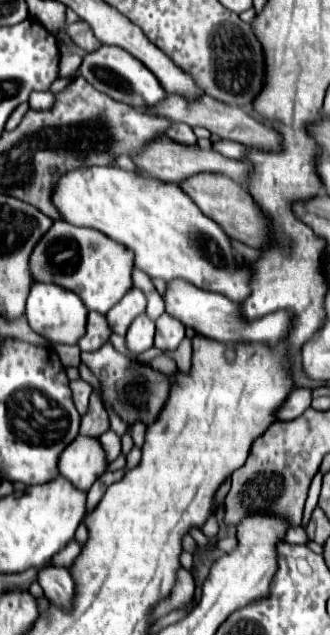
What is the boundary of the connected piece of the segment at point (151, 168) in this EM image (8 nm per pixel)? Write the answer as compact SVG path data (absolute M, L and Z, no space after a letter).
M164 139L164 143L154 143L154 147L150 147L150 151L146 151L146 155L138 155L138 159L134 159L134 163L146 171L150 177L160 179L164 183L182 183L188 177L194 177L198 173L220 173L230 177L236 183L246 183L250 173L252 173L252 165L246 161L236 161L236 159L228 159L212 149L200 149L198 145L194 147L178 147L178 143L170 143L170 139Z

